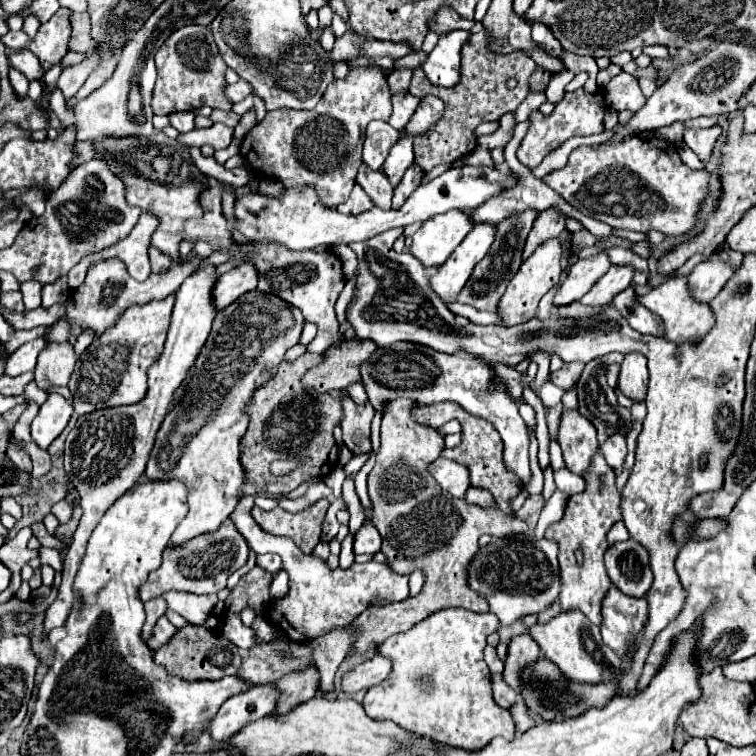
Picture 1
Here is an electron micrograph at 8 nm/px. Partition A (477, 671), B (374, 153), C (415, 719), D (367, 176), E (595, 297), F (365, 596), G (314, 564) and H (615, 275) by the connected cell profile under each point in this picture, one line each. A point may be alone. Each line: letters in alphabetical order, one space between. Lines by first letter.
A C
B
D
E H
F G

